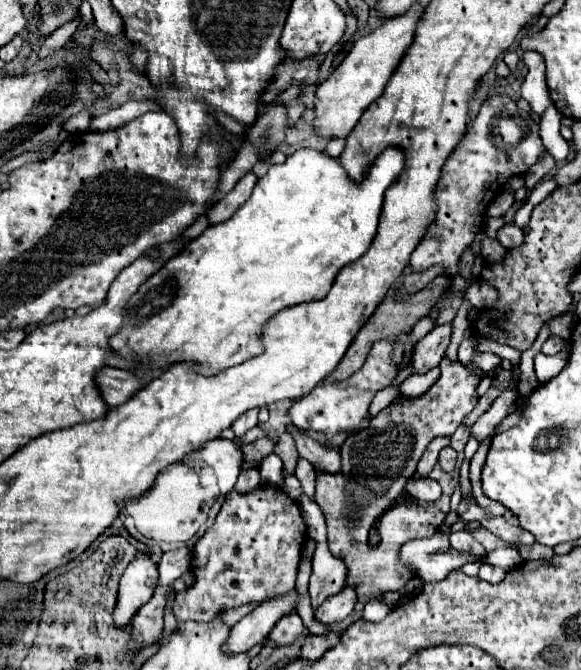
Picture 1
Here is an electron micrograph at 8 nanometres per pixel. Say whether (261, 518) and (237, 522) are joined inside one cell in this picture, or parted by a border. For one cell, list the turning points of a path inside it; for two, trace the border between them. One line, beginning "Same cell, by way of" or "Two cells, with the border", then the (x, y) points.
Same cell, by way of (251, 528)

